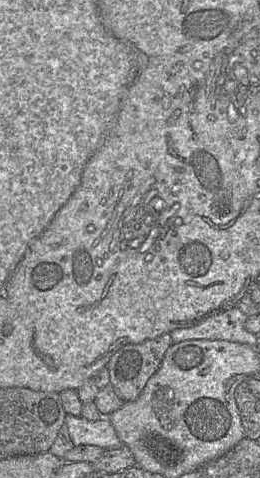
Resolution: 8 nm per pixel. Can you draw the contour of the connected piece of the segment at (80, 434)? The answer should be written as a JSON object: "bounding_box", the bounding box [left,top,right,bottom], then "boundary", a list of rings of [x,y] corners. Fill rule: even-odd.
{"bounding_box":[64,414,124,450],"boundary":[[[67,414],[64,423],[74,446],[94,445],[104,450],[124,446],[108,417],[90,422],[81,416]]]}

